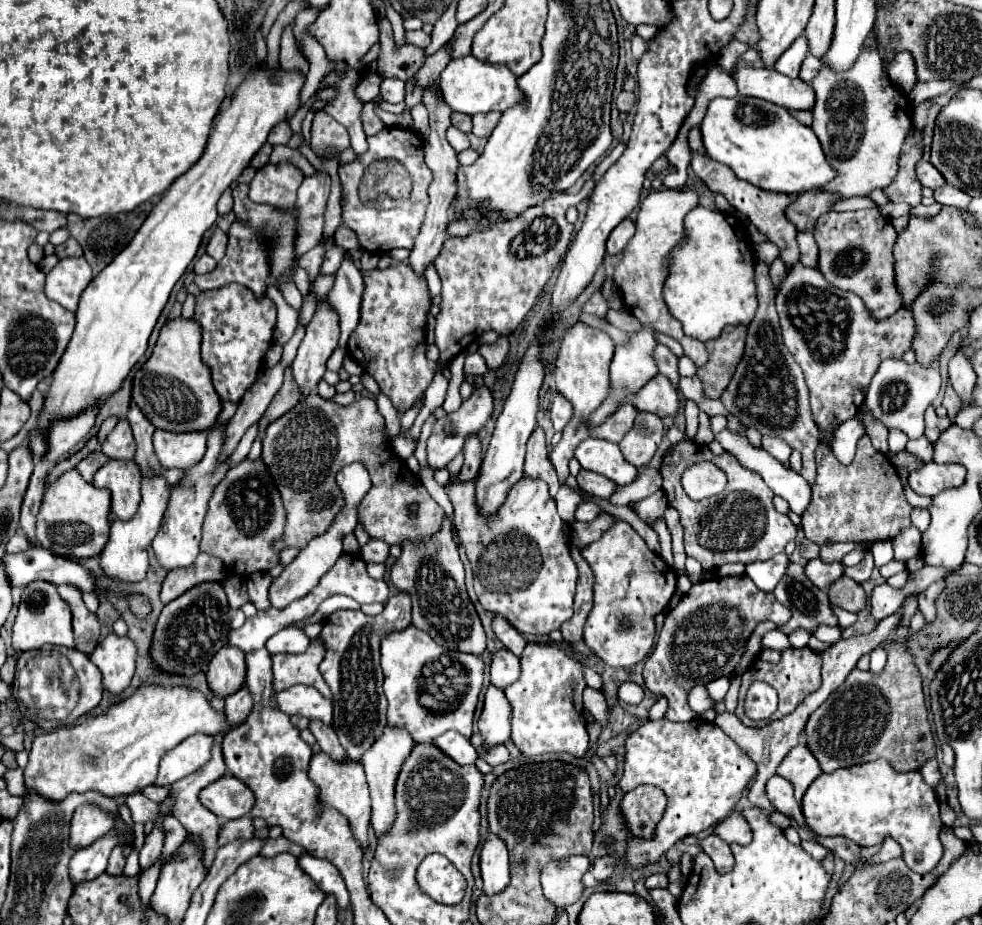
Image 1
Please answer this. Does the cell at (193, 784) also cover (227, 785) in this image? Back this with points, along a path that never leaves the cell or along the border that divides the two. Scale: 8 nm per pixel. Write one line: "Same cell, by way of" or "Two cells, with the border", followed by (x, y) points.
Two cells, with the border (222, 821), (220, 817), (217, 817), (201, 805), (198, 794), (209, 783), (213, 783), (213, 781), (226, 775), (228, 772)

